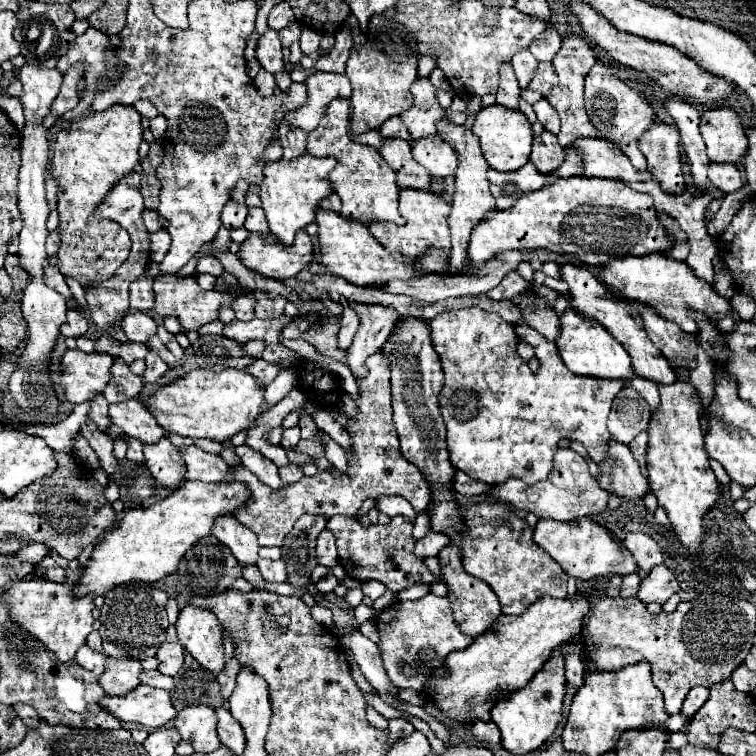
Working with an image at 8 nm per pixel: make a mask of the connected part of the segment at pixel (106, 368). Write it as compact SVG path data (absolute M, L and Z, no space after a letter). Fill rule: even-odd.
M77 348L67 350L59 368L65 398L71 404L81 404L89 402L97 392L103 392L111 382L111 364L113 358L109 354L85 354Z

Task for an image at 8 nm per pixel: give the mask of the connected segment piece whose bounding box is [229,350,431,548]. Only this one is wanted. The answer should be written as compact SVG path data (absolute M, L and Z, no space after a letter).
M383 350L375 352L373 356L367 358L367 374L357 378L357 384L359 384L359 398L355 400L357 404L357 416L349 420L349 424L345 426L345 430L349 432L351 436L351 450L353 450L353 462L347 462L347 472L339 472L339 470L317 470L315 476L305 476L301 478L299 482L295 484L285 484L283 488L269 488L267 484L261 484L249 470L245 470L241 464L239 466L231 466L229 472L233 474L233 480L237 482L243 482L249 490L251 490L251 496L247 500L247 504L243 508L237 508L235 510L235 518L247 526L249 530L253 530L259 538L259 546L283 546L283 538L291 532L293 524L303 516L303 514L311 514L311 516L325 516L325 518L331 518L331 516L343 515L353 517L357 513L357 510L361 508L361 504L367 500L367 498L381 498L381 496L403 496L405 500L409 500L409 504L415 508L417 514L425 512L427 510L427 504L429 504L429 486L427 482L423 480L423 474L413 466L409 464L401 452L399 452L399 438L395 434L395 426L393 426L393 410L391 410L391 386L389 386L389 364L383 360Z

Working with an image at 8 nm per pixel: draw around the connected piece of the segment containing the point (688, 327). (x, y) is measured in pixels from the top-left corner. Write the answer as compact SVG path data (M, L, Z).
M649 254L649 256L625 256L617 260L609 260L601 266L599 280L609 286L615 294L621 294L627 300L641 302L651 306L659 316L665 320L675 322L683 332L695 334L697 324L691 318L691 310L703 312L723 334L733 332L733 316L729 312L729 300L721 298L711 284L699 280L693 270L679 260L673 260L663 254Z

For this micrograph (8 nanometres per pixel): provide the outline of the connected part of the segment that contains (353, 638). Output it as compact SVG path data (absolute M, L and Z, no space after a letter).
M359 630L345 632L343 636L339 636L339 640L341 640L343 648L349 648L353 652L355 662L361 666L369 684L379 692L381 700L387 704L401 702L397 698L397 688L393 688L393 684L389 684L389 678L385 676L385 668L383 668L381 658L379 658L377 644L371 642L369 638L365 638Z

